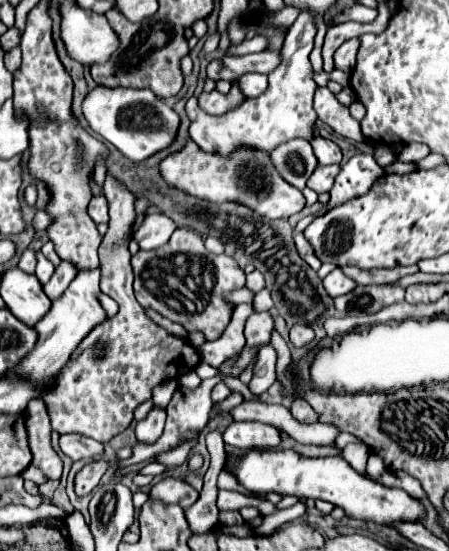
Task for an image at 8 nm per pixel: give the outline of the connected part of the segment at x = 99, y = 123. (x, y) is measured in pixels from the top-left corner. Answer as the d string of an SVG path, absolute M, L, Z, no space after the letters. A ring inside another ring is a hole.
M95 86L91 92L87 92L81 108L91 130L111 142L119 152L123 152L125 158L133 162L141 162L151 154L167 148L179 128L179 116L167 104L163 104L161 98L157 98L151 90ZM125 108L141 108L141 114L135 112L131 118L123 120L121 110Z

